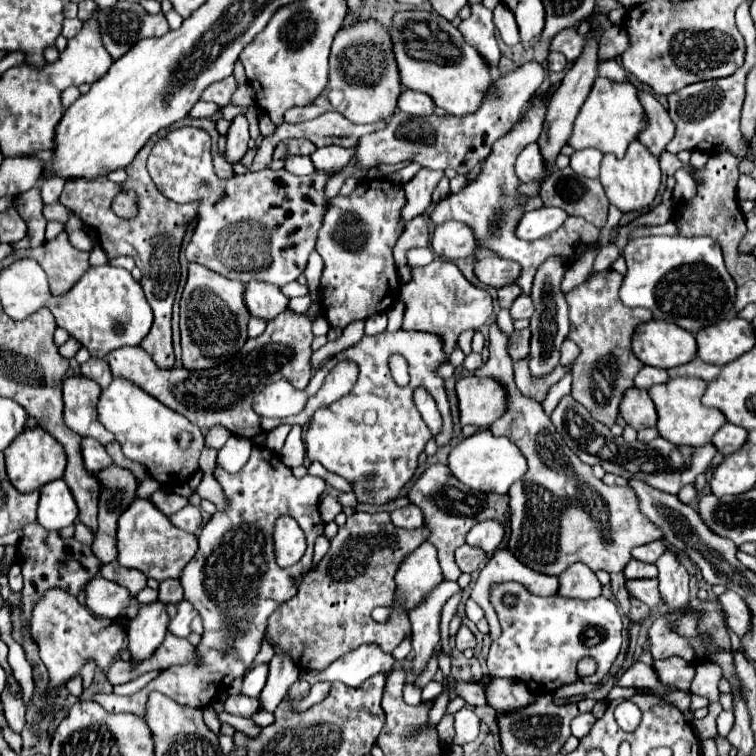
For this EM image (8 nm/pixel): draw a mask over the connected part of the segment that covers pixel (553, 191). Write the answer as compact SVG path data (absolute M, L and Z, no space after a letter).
M571 167L555 169L541 185L539 191L547 207L561 207L569 215L579 215L603 229L607 223L609 199L599 179L587 179L577 175Z

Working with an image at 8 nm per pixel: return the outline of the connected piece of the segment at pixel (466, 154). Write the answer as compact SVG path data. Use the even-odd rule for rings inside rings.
M529 61L519 65L515 71L505 75L493 75L493 85L489 87L485 99L481 101L475 113L455 117L455 115L427 115L415 117L405 113L395 113L383 131L369 133L361 137L355 145L355 163L359 169L377 167L383 163L401 163L415 161L421 167L429 169L455 169L461 175L467 175L475 165L479 165L491 151L491 145L505 137L513 125L519 121L523 107L537 93L543 83L543 65Z

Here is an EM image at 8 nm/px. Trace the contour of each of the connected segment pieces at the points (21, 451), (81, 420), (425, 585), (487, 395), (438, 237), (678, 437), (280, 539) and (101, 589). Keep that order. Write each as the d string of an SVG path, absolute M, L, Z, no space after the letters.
M35 427L35 429L25 429L13 443L5 449L5 469L9 475L9 481L13 487L21 493L29 493L35 489L41 489L45 483L63 477L67 459L61 443L57 443L45 429Z
M83 375L67 377L63 381L63 421L81 437L93 437L101 445L107 445L115 439L115 435L107 431L97 419L99 395L101 387L91 379L85 379Z
M421 543L397 567L395 573L395 605L375 609L375 621L389 621L395 609L411 613L427 595L443 581L441 567L437 565L437 549L431 543Z
M475 375L461 377L455 385L459 399L459 421L477 429L489 427L505 411L505 393L493 379L481 379Z
M449 221L435 229L431 247L433 247L435 255L445 257L447 261L455 261L455 259L471 257L475 253L477 245L475 245L475 237L469 231L469 227L465 227L463 223L457 223L457 221Z
M675 377L675 379L669 379L667 383L653 385L649 389L649 397L653 399L657 415L659 415L657 431L663 439L669 439L671 443L677 443L677 445L695 445L695 447L711 441L713 433L727 419L719 409L701 405L701 395L703 395L705 387L707 387L707 383L697 377Z
M281 515L275 521L273 551L279 567L291 567L305 555L305 535L293 517Z
M101 575L89 581L89 585L85 587L85 597L91 613L109 619L117 619L133 601L133 597L129 597L129 591L125 587Z

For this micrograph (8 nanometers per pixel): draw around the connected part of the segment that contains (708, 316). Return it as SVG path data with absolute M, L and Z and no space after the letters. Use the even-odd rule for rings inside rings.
M639 237L625 245L623 257L627 261L627 273L619 289L619 297L627 307L645 307L655 319L663 319L683 327L689 333L697 333L701 327L719 323L733 313L733 299L737 285L725 269L721 247L709 237Z

